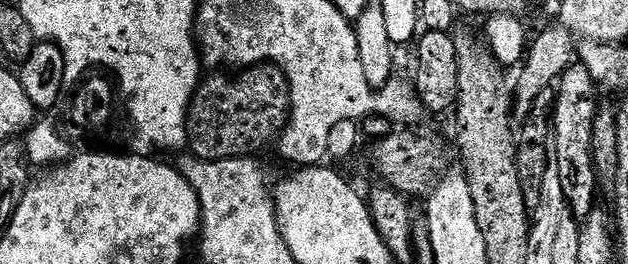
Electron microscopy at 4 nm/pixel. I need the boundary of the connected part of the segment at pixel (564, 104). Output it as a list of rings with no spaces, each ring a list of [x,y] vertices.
[[[574,63],[571,64],[569,69],[563,71],[561,77],[558,78],[556,82],[556,90],[557,89],[558,98],[554,101],[554,137],[552,133],[552,151],[558,163],[560,187],[564,187],[566,208],[575,218],[585,219],[585,217],[596,208],[594,196],[598,193],[598,185],[600,186],[599,175],[594,169],[594,148],[592,147],[592,127],[594,126],[594,120],[600,108],[600,100],[598,101],[600,86],[597,81],[592,79],[588,67],[584,67],[581,63]]]

